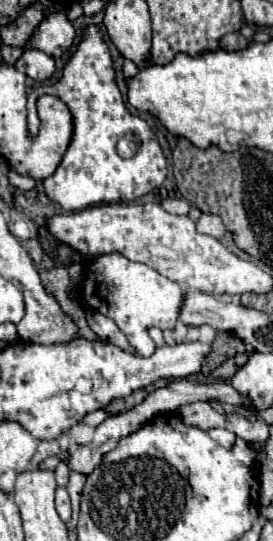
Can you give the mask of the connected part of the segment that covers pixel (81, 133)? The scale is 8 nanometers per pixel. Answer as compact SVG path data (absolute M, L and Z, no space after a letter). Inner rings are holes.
M89 26L87 28L87 36L85 40L79 44L77 52L71 56L71 60L65 64L63 68L63 78L53 84L53 86L41 86L41 88L35 88L29 98L27 98L27 123L30 136L35 138L39 132L40 120L37 110L35 110L35 102L37 102L39 96L43 94L57 94L71 110L73 114L73 126L75 126L75 132L73 132L73 140L69 144L69 150L65 152L63 156L63 162L59 164L59 168L55 170L53 176L49 176L43 186L45 186L45 194L59 202L63 210L83 210L91 204L101 204L101 202L131 202L147 192L151 192L153 188L161 186L163 180L165 180L165 174L167 174L167 160L161 152L161 146L155 138L155 134L151 132L151 128L147 126L145 120L141 120L139 116L133 116L125 104L123 104L123 98L121 98L121 92L115 84L115 72L111 68L111 56L109 56L109 48L107 44L103 42L103 36L99 32L97 26ZM129 132L135 132L139 136L139 150L133 158L125 160L117 154L117 142L119 138L123 138L125 134Z

